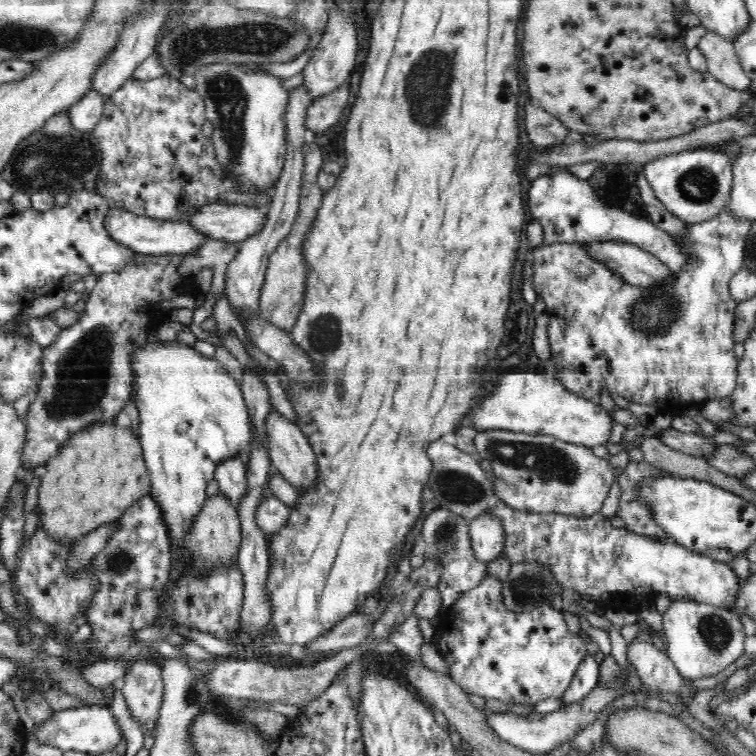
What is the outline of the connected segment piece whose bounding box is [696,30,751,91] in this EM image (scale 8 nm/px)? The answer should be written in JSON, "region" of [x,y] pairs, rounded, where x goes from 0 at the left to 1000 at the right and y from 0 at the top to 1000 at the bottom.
{"region":[[[934,40],[921,62],[931,70],[937,97],[967,118],[993,118],[992,102],[981,91],[968,54]]]}

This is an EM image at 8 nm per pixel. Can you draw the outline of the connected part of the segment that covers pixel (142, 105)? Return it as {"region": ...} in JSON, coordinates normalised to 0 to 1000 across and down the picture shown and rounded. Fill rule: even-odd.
{"region":[[[217,99],[187,108],[175,103],[139,128],[135,156],[122,172],[135,197],[134,222],[124,251],[143,265],[147,276],[217,292],[230,292],[233,283],[246,282],[249,270],[262,275],[291,267],[291,257],[304,247],[298,243],[286,246],[286,233],[295,235],[295,225],[284,208],[279,181],[269,176],[272,160],[270,131],[237,104]]]}

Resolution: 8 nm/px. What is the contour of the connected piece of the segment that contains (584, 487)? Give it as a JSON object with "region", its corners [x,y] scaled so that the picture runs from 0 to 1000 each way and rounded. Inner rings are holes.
{"region":[[[635,569],[627,578],[627,590],[631,607],[646,608],[648,616],[651,616],[651,624],[653,624],[655,632],[652,636],[653,651],[660,661],[676,673],[690,675],[696,679],[735,679],[739,683],[765,685],[783,684],[784,680],[791,680],[791,677],[794,677],[794,672],[796,672],[796,667],[799,667],[799,661],[802,661],[804,651],[807,651],[807,643],[812,640],[812,632],[815,632],[815,623],[812,623],[812,619],[807,615],[806,606],[787,603],[780,591],[746,585],[730,575],[681,573],[676,569]]]}

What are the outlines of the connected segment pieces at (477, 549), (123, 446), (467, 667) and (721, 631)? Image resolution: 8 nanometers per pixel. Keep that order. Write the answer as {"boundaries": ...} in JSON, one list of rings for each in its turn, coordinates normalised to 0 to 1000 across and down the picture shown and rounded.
{"boundaries":[[[[651,677],[632,681],[622,692],[620,714],[631,738],[648,743],[659,738],[668,725],[667,694]]],[[[155,553],[140,560],[119,561],[116,566],[101,571],[54,620],[52,660],[46,675],[52,683],[50,698],[62,708],[62,714],[90,724],[98,722],[135,694],[153,690],[172,669],[200,653],[198,626],[192,615],[184,578],[175,566],[159,567],[152,561],[157,557]]],[[[646,761],[630,778],[610,784],[593,806],[593,815],[585,817],[582,831],[577,831],[579,862],[587,870],[594,896],[612,915],[656,923],[677,931],[709,931],[722,923],[738,923],[758,902],[763,886],[774,874],[775,851],[767,841],[757,839],[750,829],[745,808],[729,799],[704,804],[701,808],[680,811],[672,807],[664,795],[665,769],[653,761]]],[[[893,792],[874,813],[877,835],[884,847],[881,864],[907,898],[923,899],[944,894],[984,865],[984,827],[968,807],[917,792]]]]}

